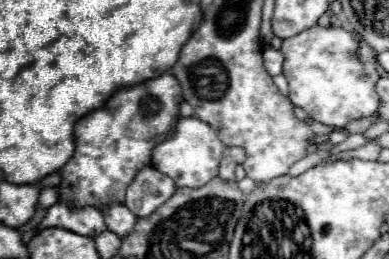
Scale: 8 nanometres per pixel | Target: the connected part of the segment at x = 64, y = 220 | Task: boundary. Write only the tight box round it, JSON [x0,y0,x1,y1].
[37,201,107,237]

